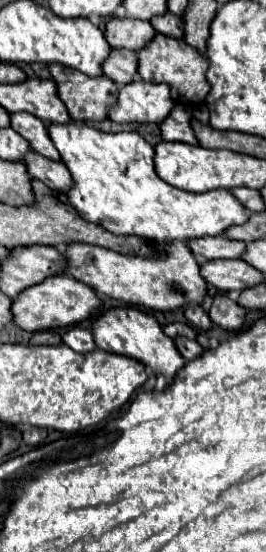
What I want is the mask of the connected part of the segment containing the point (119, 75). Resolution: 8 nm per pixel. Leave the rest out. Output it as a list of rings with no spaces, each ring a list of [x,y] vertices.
[[[111,49],[107,61],[103,61],[103,75],[117,85],[127,85],[127,81],[137,79],[137,53],[129,49]]]

